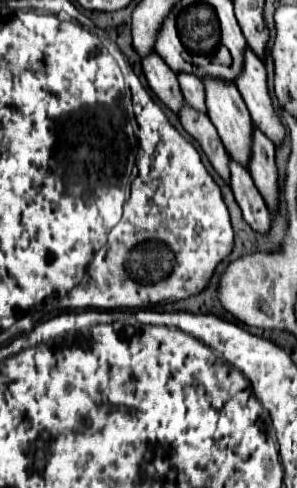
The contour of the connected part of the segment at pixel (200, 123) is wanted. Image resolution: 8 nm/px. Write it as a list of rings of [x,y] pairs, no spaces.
[[[188,104],[180,112],[180,122],[184,130],[200,144],[204,154],[208,156],[212,168],[222,176],[222,180],[230,186],[230,168],[228,168],[228,154],[222,146],[222,140],[210,122],[210,118],[202,112],[196,112]]]

